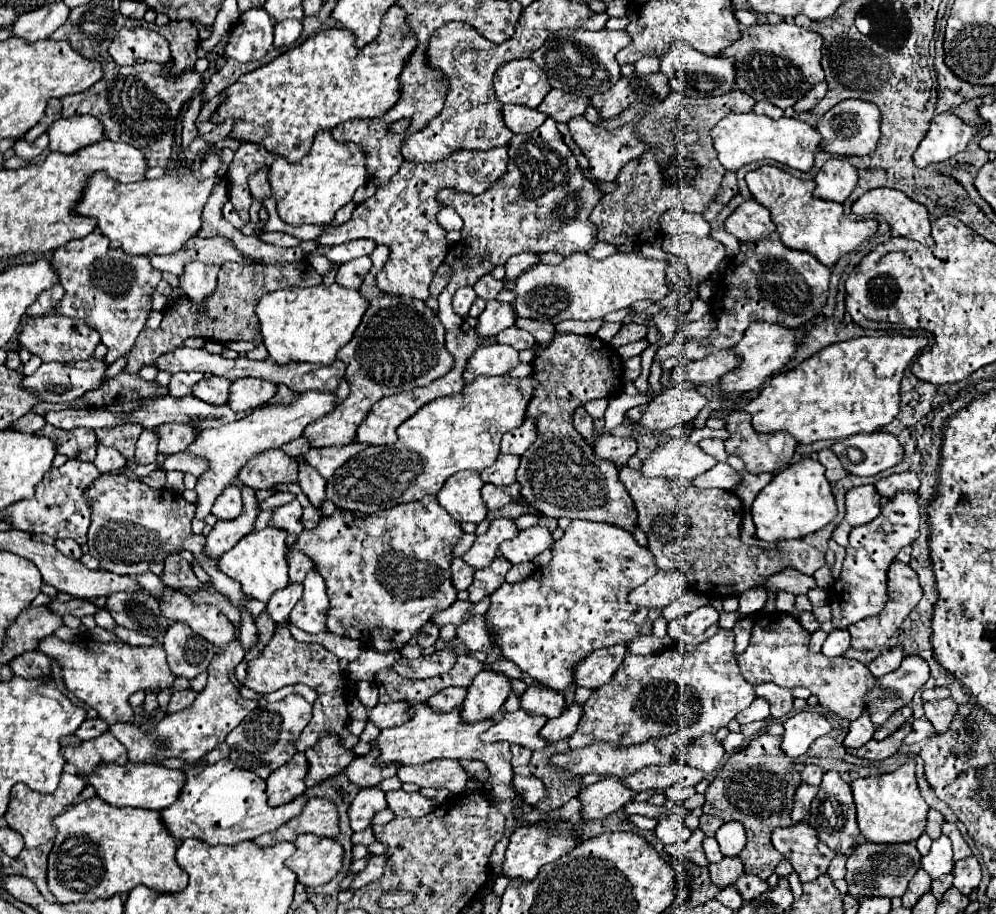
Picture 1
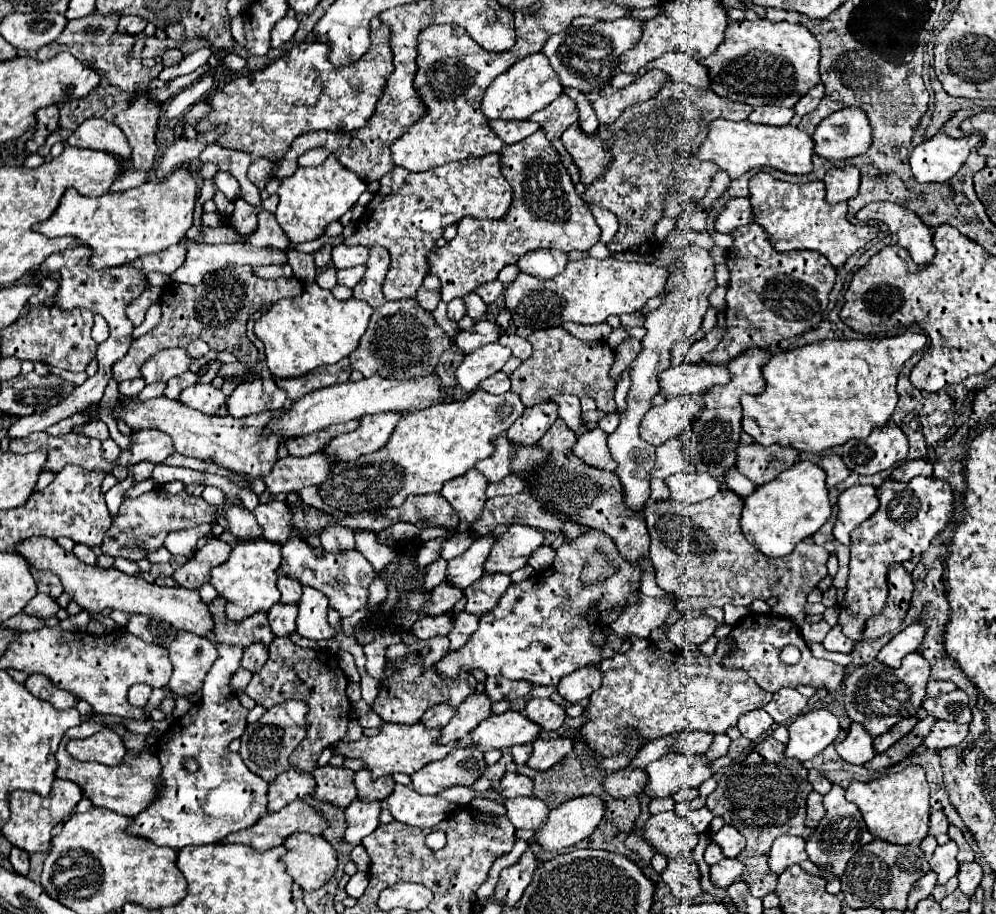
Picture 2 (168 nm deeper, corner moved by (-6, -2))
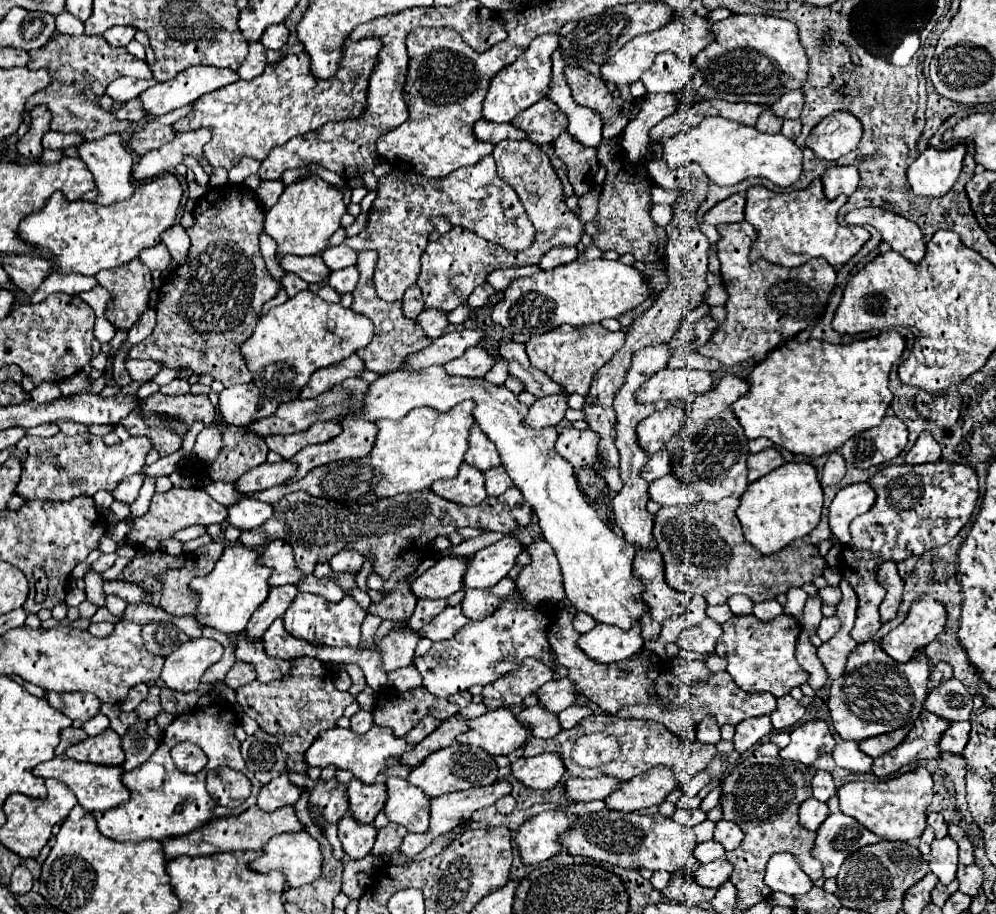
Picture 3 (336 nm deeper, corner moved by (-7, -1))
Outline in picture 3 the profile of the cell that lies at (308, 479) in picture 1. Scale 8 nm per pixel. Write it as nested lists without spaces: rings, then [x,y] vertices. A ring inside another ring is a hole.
[[[342,550],[330,560],[330,568],[336,572],[356,572],[358,574],[362,564],[364,564],[364,556],[360,556],[360,552],[354,552],[354,550]]]

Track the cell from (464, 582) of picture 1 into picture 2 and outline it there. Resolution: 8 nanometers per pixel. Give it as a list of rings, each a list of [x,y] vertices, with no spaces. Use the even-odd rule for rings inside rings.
[[[443,581],[439,587],[433,589],[433,599],[431,599],[431,611],[427,611],[427,615],[439,615],[443,611],[453,609],[453,605],[463,597],[463,589],[449,585],[447,581]]]

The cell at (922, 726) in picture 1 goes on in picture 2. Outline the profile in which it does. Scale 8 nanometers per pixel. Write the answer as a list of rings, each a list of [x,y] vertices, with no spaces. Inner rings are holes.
[[[935,721],[923,745],[927,749],[945,749],[945,747],[959,745],[965,737],[967,737],[967,725],[957,725],[951,721]]]

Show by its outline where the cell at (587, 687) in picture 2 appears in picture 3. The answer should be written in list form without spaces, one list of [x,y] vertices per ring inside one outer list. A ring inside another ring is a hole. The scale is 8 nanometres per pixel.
[[[558,678],[552,682],[546,682],[544,686],[540,686],[540,690],[536,690],[536,698],[538,704],[544,706],[548,712],[558,714],[564,708],[568,708],[570,704],[574,704],[574,686],[572,680],[568,678]]]

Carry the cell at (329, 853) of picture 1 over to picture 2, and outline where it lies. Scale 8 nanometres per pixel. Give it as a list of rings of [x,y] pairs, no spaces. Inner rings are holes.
[[[295,833],[285,839],[289,853],[283,857],[287,873],[303,891],[323,887],[337,869],[337,851],[327,839],[311,833]]]

